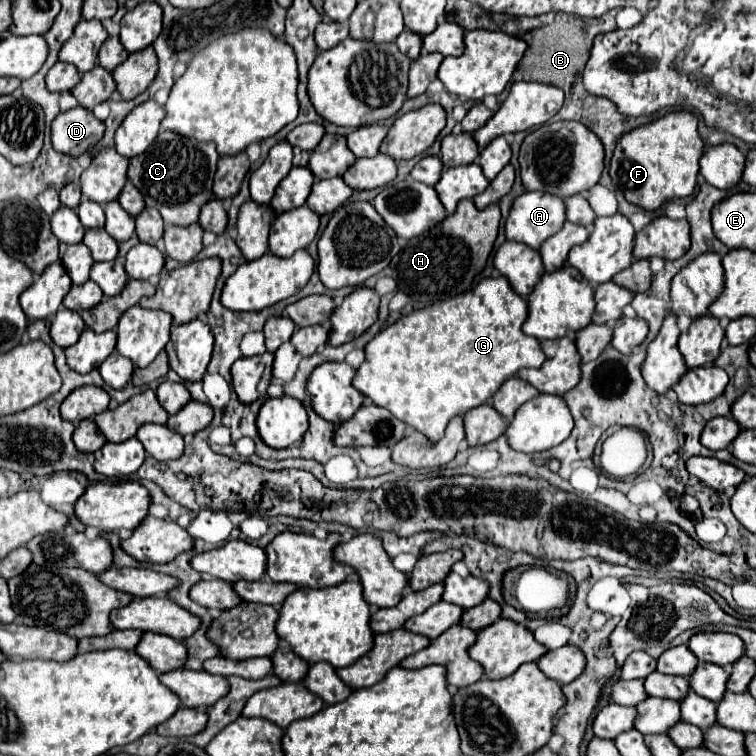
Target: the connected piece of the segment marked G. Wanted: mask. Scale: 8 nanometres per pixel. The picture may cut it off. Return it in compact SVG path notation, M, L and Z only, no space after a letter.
M505 277L483 279L475 289L459 297L413 311L411 315L385 327L365 347L365 361L357 369L353 385L375 405L387 407L397 419L415 427L431 441L437 441L445 435L445 427L451 417L465 415L469 409L487 403L505 379L513 377L519 369L543 365L545 355L541 351L541 343L521 331L527 315L527 301L511 289Z

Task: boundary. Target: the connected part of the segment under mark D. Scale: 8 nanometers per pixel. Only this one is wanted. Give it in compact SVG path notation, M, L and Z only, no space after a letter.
M83 107L59 113L51 125L53 149L71 157L85 155L103 139L103 133L105 123Z

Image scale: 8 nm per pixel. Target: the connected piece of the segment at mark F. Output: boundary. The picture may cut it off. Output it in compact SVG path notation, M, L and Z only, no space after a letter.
M671 111L647 127L629 131L619 139L609 175L629 203L645 211L657 211L669 199L693 195L703 151L705 143L697 131L697 117L689 111Z

